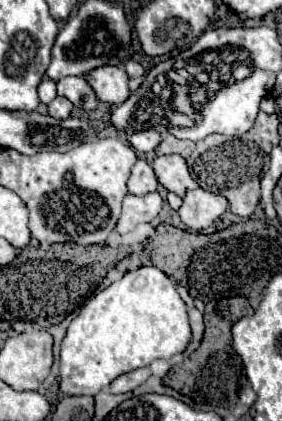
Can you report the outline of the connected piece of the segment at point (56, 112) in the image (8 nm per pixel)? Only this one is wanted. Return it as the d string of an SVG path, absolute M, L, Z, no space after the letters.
M58 96L58 98L54 98L54 100L48 104L48 112L50 112L50 116L52 116L52 118L60 118L60 120L70 118L72 102L70 102L68 98Z

